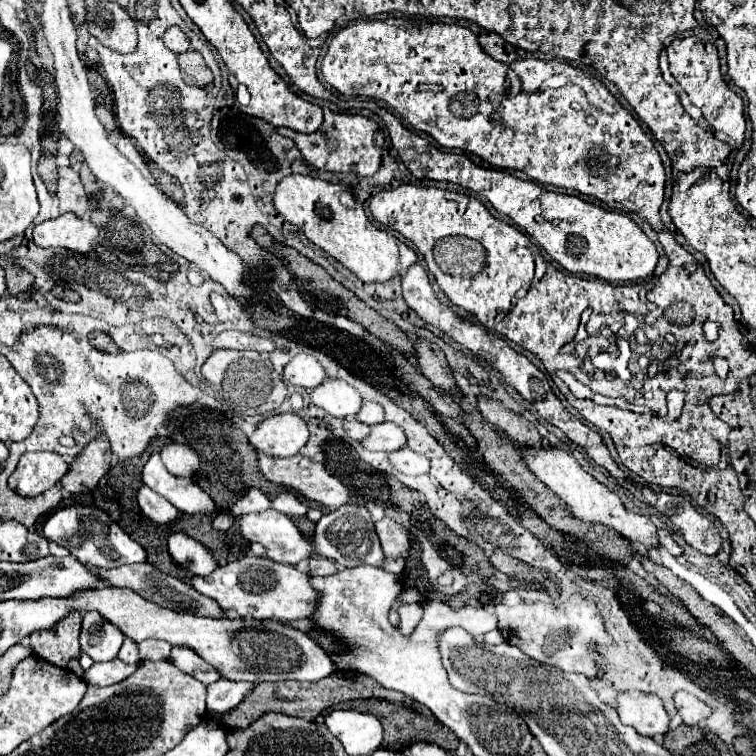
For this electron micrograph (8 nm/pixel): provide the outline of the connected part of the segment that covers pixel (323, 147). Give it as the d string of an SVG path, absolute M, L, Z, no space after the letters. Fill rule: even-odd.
M324 109L324 123L316 133L300 135L300 133L292 133L292 129L278 129L278 133L292 139L298 151L302 153L302 157L320 171L356 173L362 177L370 177L382 165L384 135L378 123L362 115L344 115L344 113L334 113L330 109Z

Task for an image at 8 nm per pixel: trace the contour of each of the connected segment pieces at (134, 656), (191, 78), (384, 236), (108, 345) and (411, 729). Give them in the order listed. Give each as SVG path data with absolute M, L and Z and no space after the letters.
M124 639L124 645L122 645L120 653L118 653L118 659L122 659L124 663L138 663L140 657L138 657L138 653L136 653L136 643Z
M188 51L180 55L180 69L182 69L182 79L188 85L196 87L206 87L212 83L212 71L204 63L204 57L198 51Z
M292 175L276 187L274 205L276 211L292 225L300 227L308 241L326 251L346 269L350 269L364 283L386 283L398 275L404 275L410 265L418 261L416 253L390 233L380 231L370 223L362 205L348 209L340 203L344 185L334 185L322 179Z
M100 331L90 335L90 345L96 347L96 349L100 349L100 351L104 351L104 353L112 353L112 355L120 353L118 345L116 345L116 343L106 335L106 333L100 333Z
M360 699L360 701L350 701L346 703L346 709L354 709L354 711L360 711L360 713L370 713L370 715L376 715L382 725L384 725L384 739L382 739L382 747L388 749L388 751L402 751L406 749L406 745L412 745L412 741L428 741L428 743L436 743L440 745L442 749L446 751L454 751L458 747L458 737L448 729L444 727L442 723L438 721L428 721L424 717L420 717L420 713L416 711L410 711L406 707L400 707L400 705L392 705L388 701L380 701L380 699Z

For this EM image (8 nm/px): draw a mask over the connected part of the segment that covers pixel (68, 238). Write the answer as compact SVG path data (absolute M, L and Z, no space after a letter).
M64 213L34 227L34 243L40 247L64 247L76 253L88 253L98 245L98 227L90 221Z

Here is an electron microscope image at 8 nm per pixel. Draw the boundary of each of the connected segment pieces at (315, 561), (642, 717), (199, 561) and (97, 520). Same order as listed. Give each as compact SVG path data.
M312 557L310 559L310 575L326 577L326 575L334 575L336 571L338 571L338 565L330 559L324 559L324 557Z
M618 693L618 715L644 737L664 735L670 727L670 717L656 695L630 695Z
M174 533L168 539L168 549L172 559L182 565L184 569L188 569L192 575L198 577L206 577L216 569L216 561L210 555L210 551L200 545L198 541L194 541L192 537L184 535L184 533Z
M66 507L58 509L44 523L44 537L66 547L86 567L120 567L126 563L144 563L146 551L130 539L104 511L98 507Z

